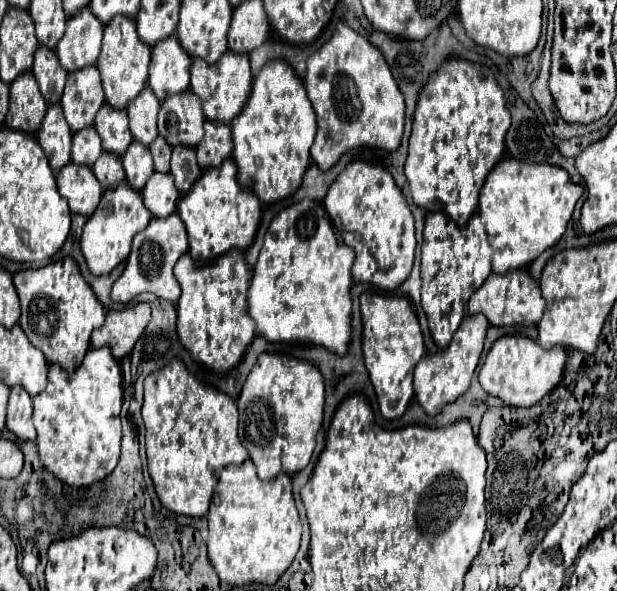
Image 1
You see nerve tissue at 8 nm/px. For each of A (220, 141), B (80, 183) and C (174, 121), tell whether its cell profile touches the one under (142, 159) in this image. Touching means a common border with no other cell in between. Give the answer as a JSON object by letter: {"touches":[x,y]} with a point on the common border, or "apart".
{"A":"apart","B":"apart","C":"apart"}

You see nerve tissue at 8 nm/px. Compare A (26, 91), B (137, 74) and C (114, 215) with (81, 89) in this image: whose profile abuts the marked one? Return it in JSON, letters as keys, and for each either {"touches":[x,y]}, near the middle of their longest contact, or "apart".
{"A":"apart","B":{"touches":[100,82]},"C":"apart"}

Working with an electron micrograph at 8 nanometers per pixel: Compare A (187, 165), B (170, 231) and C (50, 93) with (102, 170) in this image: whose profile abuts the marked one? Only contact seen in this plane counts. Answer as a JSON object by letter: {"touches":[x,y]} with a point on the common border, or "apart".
{"A":"apart","B":"apart","C":"apart"}

